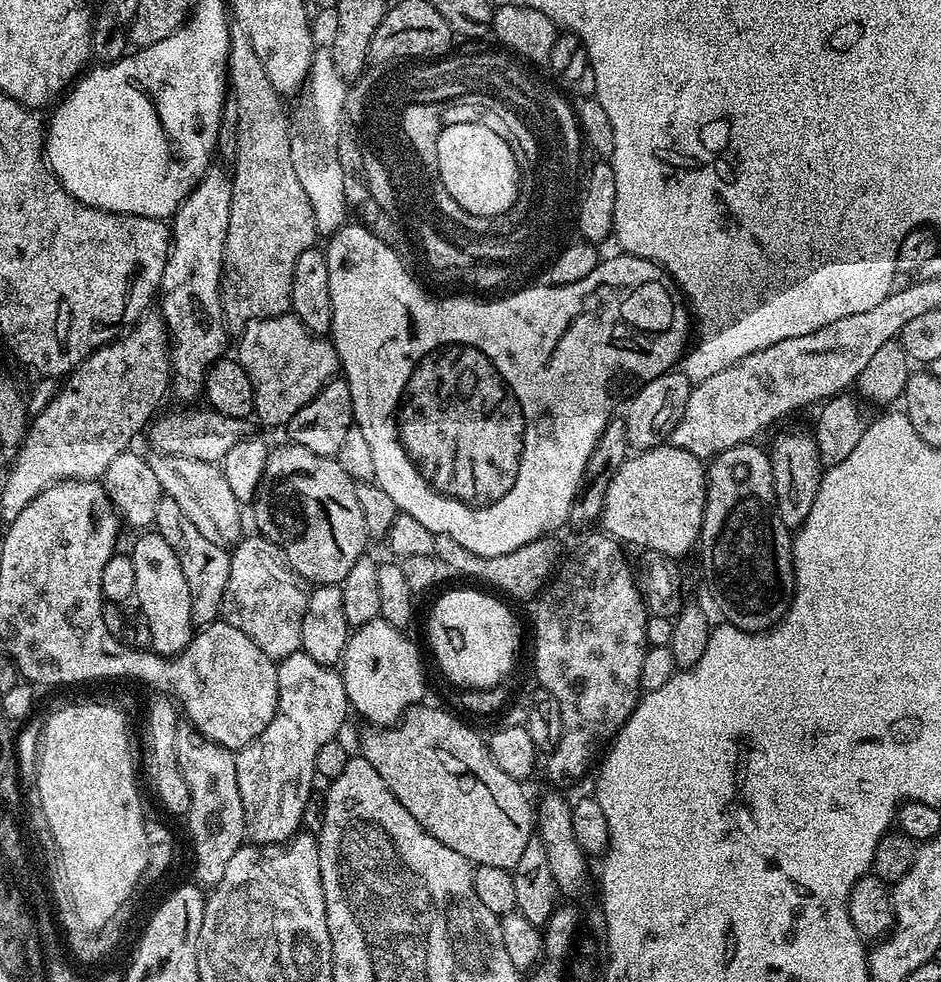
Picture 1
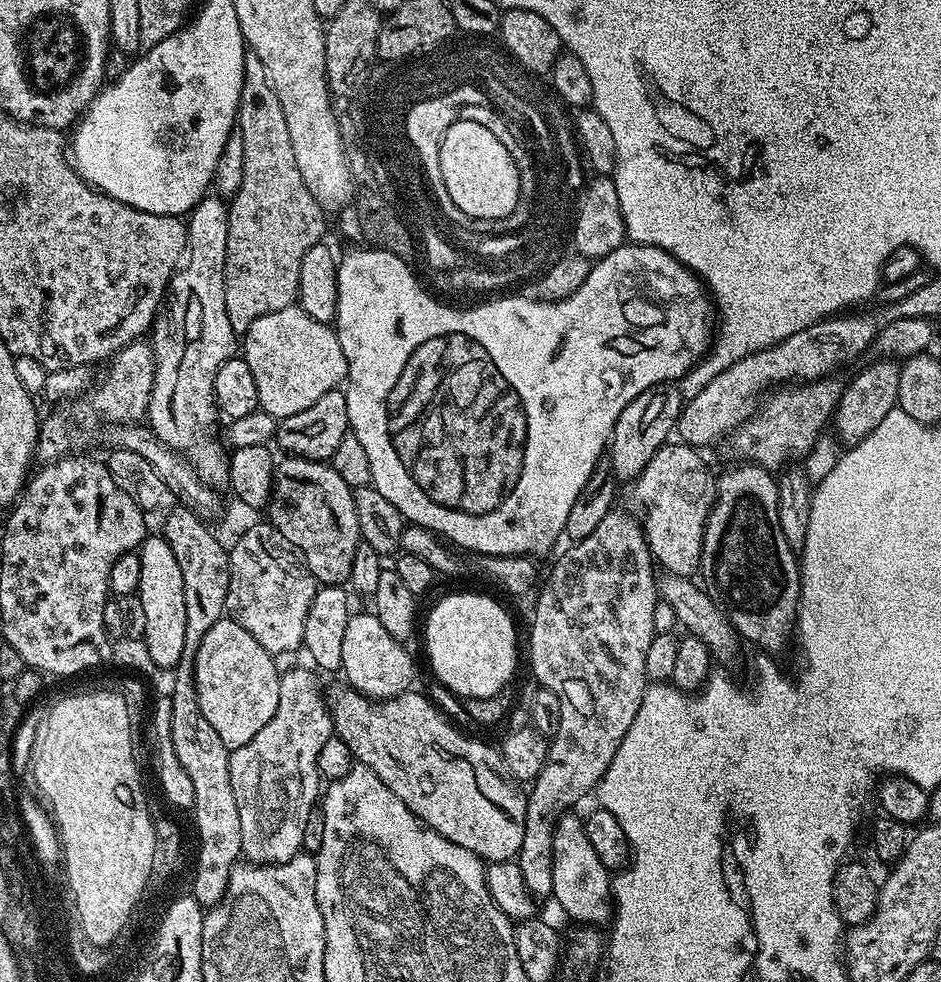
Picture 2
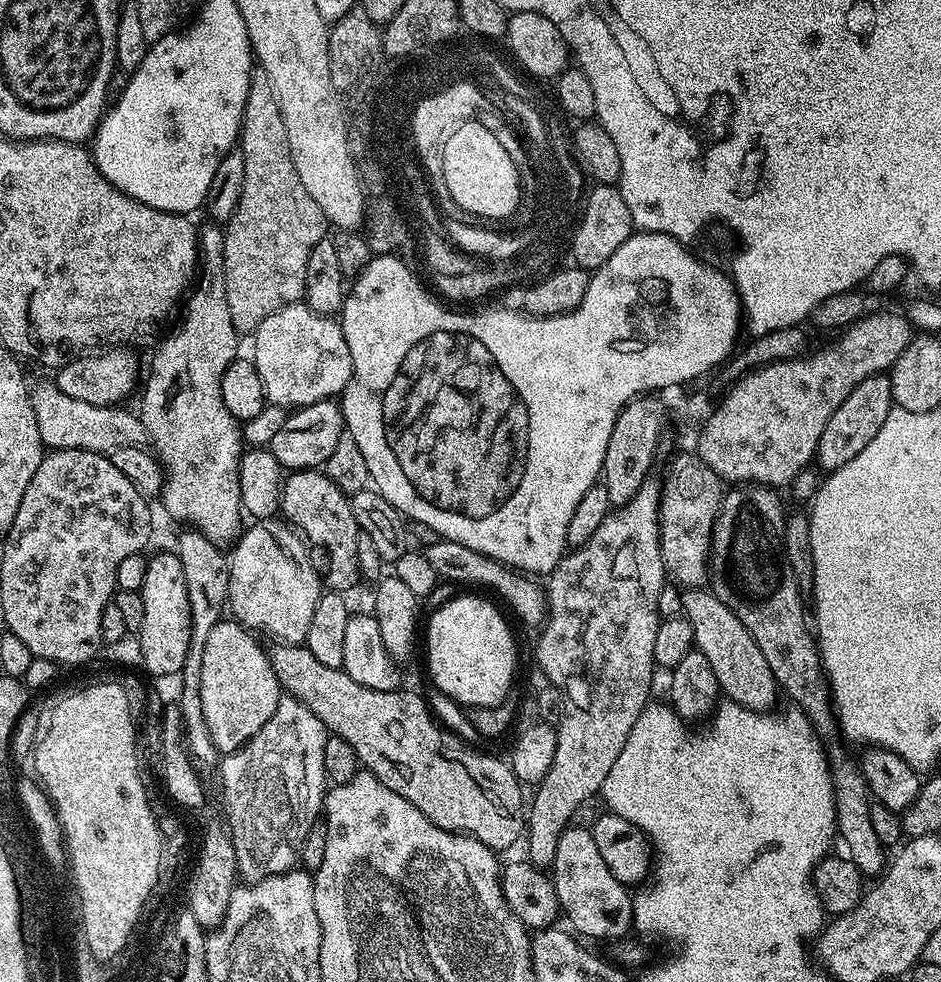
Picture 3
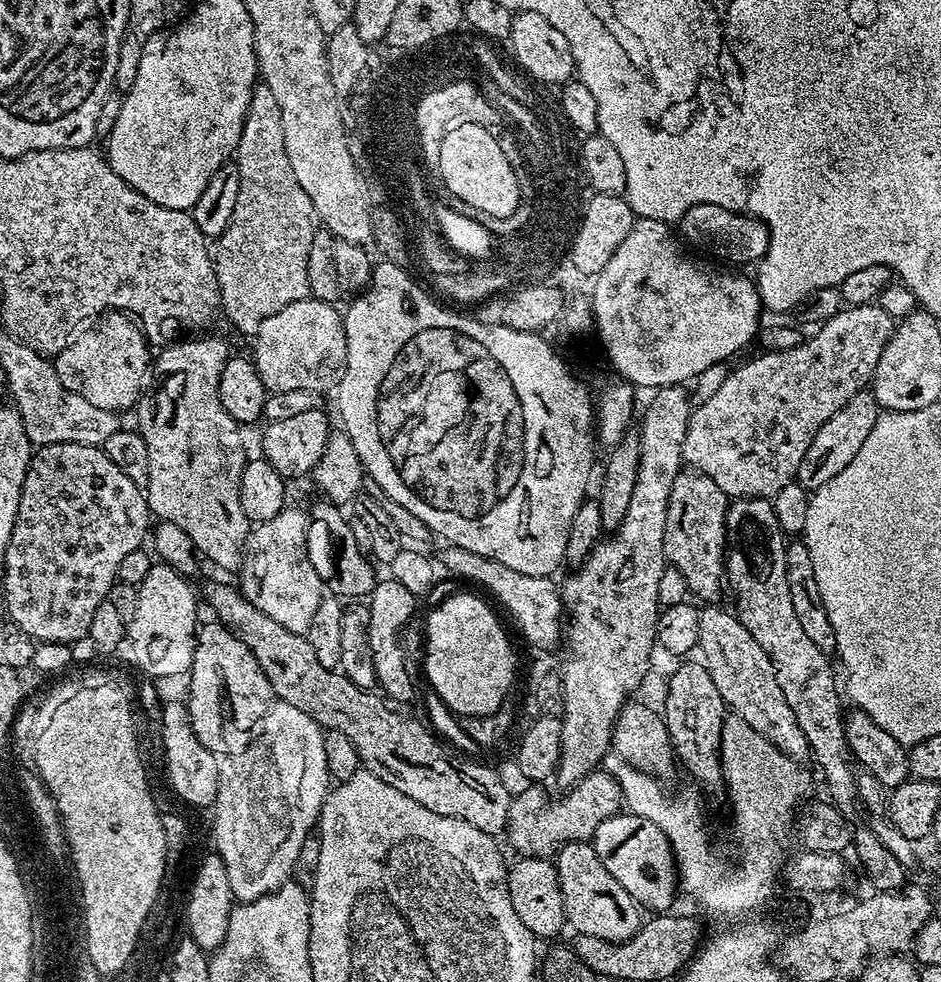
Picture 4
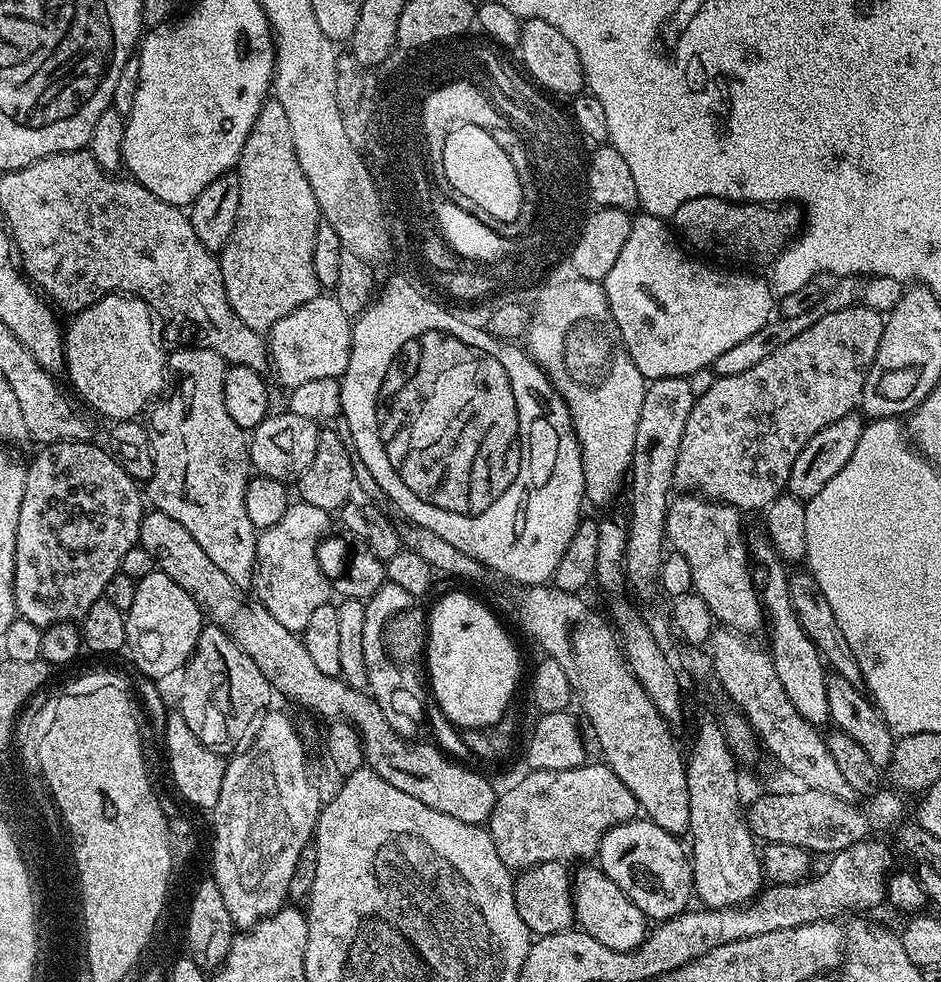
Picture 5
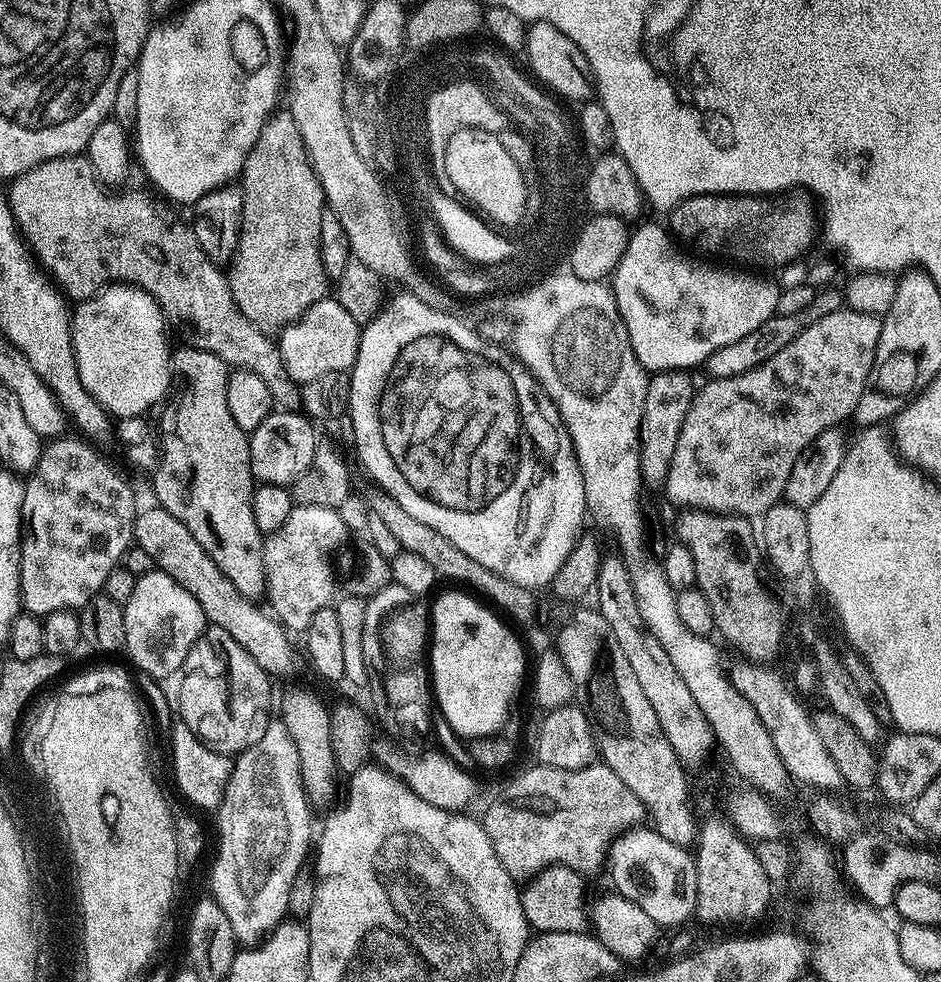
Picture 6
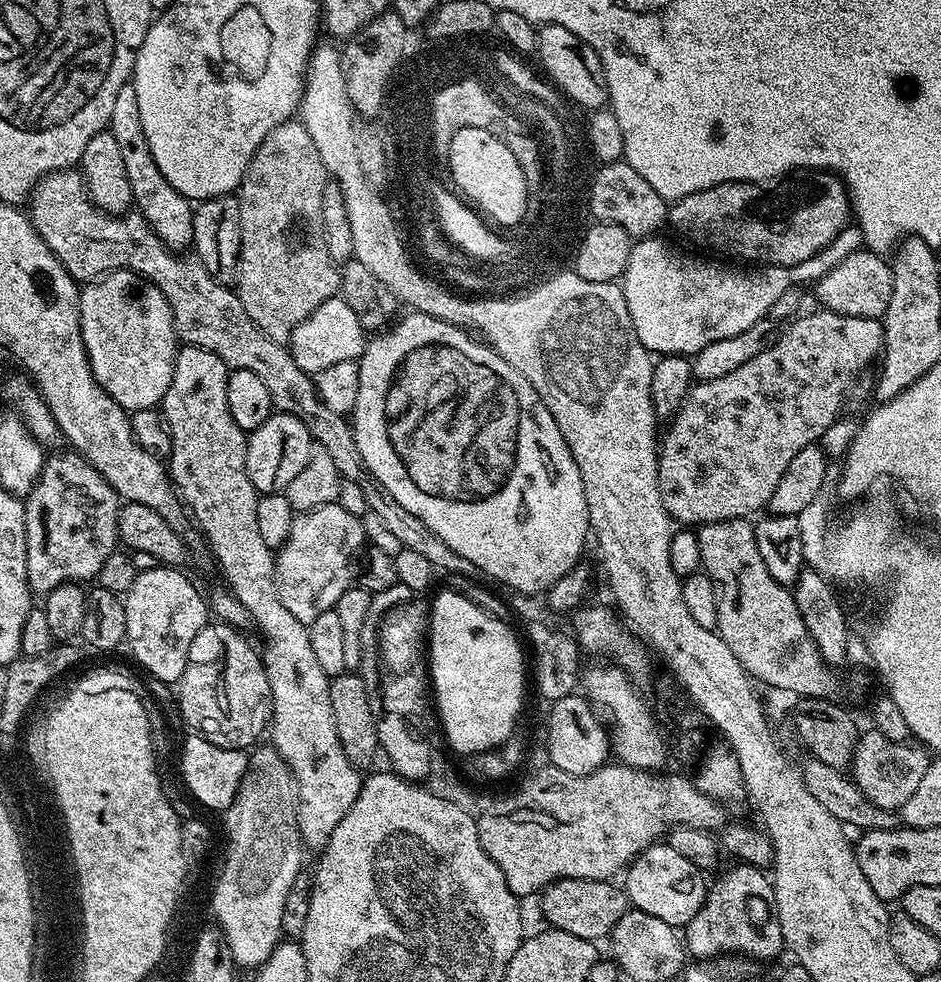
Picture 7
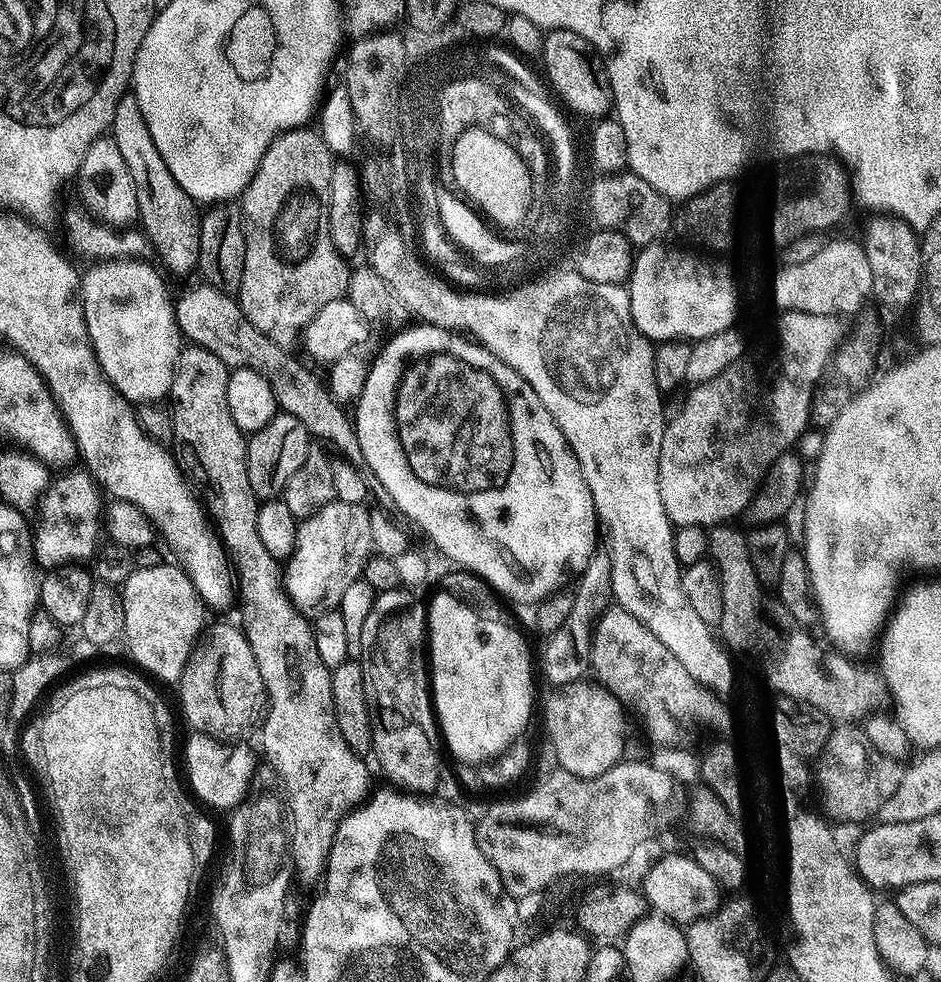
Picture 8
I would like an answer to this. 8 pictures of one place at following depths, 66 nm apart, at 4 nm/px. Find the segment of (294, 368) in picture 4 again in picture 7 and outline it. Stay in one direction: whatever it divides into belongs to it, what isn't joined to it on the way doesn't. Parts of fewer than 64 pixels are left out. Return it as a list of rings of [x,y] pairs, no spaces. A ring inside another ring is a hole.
[[[339,295],[331,296],[329,300],[322,302],[318,310],[314,310],[302,323],[296,325],[292,329],[290,341],[290,351],[294,362],[298,362],[300,369],[309,374],[320,373],[334,363],[347,360],[359,361],[365,347],[365,328],[360,324],[358,316]]]

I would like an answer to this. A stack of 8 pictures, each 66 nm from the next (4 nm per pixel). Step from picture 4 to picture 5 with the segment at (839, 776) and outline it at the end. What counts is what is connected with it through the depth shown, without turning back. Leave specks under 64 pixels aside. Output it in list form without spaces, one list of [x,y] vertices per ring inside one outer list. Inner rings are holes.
[[[764,534],[751,537],[750,556],[755,567],[757,564],[761,574],[764,575],[764,584],[762,580],[758,591],[766,613],[768,640],[772,643],[770,655],[774,662],[774,670],[778,670],[778,679],[782,681],[782,690],[786,690],[786,698],[794,702],[798,714],[802,714],[806,722],[824,726],[824,723],[828,724],[830,720],[830,705],[827,702],[827,682],[830,676],[826,671],[826,661],[820,649],[814,646],[806,630],[802,630],[794,614],[790,576],[789,573],[784,573],[786,564],[769,543],[769,537]],[[824,668],[826,673],[824,673]]]

